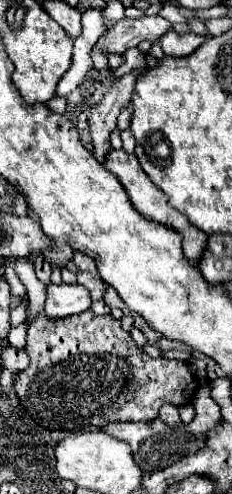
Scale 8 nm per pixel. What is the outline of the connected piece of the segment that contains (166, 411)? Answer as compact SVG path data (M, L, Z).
M164 405L160 409L160 419L168 425L178 425L180 423L180 415L178 415L178 407L176 405Z

